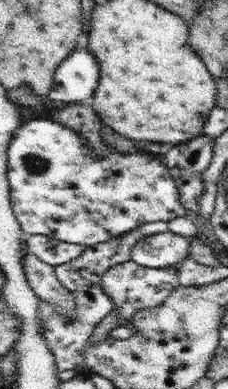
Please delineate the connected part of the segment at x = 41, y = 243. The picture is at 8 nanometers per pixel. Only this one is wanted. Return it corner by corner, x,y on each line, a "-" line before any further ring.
32,234
25,246
30,253
51,266
70,262
72,259
78,258
85,249
84,245
56,240
56,238
49,238
45,234

